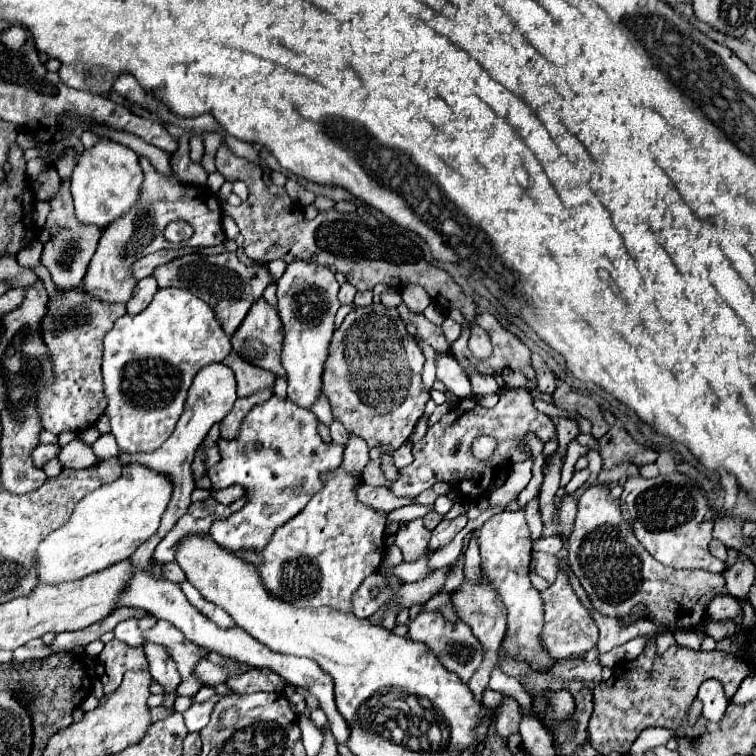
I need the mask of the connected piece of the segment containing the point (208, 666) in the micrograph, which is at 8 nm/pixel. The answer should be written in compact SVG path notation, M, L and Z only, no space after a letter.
M202 659L202 663L196 665L194 673L200 677L200 681L204 685L220 685L228 677L228 667L226 665L216 665L208 659Z

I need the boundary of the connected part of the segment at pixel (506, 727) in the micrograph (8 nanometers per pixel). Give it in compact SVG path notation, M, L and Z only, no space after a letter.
M504 697L502 703L496 707L496 731L504 739L504 743L508 741L510 735L518 733L518 725L522 717L524 713L514 697Z

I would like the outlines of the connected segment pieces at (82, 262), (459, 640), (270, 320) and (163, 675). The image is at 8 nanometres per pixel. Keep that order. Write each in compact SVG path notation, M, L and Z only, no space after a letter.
M64 181L62 183L62 195L58 195L58 199L50 201L50 215L46 219L46 229L52 233L52 239L48 243L44 243L44 251L42 251L42 265L50 271L52 281L56 285L58 291L68 291L68 289L80 289L82 285L82 277L86 273L86 267L96 251L98 239L102 235L102 231L94 225L82 225L78 223L76 215L74 215L74 205L72 205L72 195L70 195L70 183Z
M426 611L426 613L418 613L416 615L416 621L410 621L410 639L414 641L420 641L420 643L426 643L434 655L442 661L442 665L456 673L464 683L468 683L468 679L478 671L478 667L482 665L482 659L484 659L484 647L480 645L480 641L472 635L470 627L462 621L456 621L456 623L446 623L442 619L440 613L436 611Z
M260 297L250 311L246 313L242 325L236 329L236 333L232 335L232 349L234 353L238 353L242 359L246 359L248 363L254 363L262 369L274 371L274 375L284 377L284 367L280 361L280 349L282 349L282 323L278 319L276 307L272 307L264 297Z
M144 643L144 653L146 653L146 659L148 659L148 665L150 665L150 673L152 677L164 687L166 691L166 701L164 705L166 707L172 707L174 705L174 699L176 699L176 687L180 683L180 675L176 671L176 663L172 661L172 657L168 655L166 647L158 645L158 643Z

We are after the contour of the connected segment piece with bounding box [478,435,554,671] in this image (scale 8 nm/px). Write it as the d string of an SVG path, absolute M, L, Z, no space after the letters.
M532 435L528 437L528 443L534 453L534 467L532 467L532 481L528 487L520 493L518 505L520 509L516 511L504 511L494 517L490 517L482 529L478 529L478 539L480 539L481 570L486 575L494 589L502 595L506 607L508 607L508 629L506 637L502 641L500 655L502 657L512 657L514 661L526 661L535 671L540 671L543 666L551 668L554 659L548 655L548 651L542 647L542 615L544 615L544 601L540 597L540 591L536 591L530 583L530 555L532 555L532 539L530 539L530 529L524 519L524 509L526 503L536 499L544 481L544 457L542 457L542 447L538 439Z

